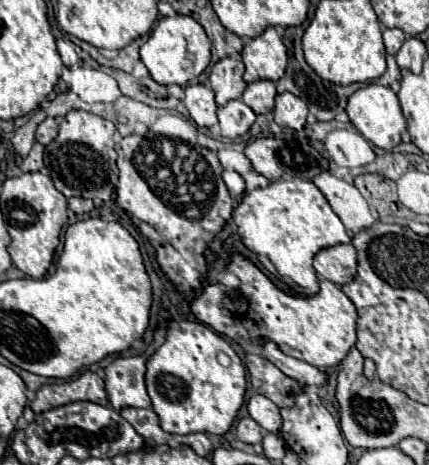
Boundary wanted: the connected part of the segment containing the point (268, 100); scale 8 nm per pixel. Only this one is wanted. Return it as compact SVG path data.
M259 80L247 86L247 90L243 92L241 100L255 112L255 114L265 114L271 112L275 108L275 84L271 80Z

